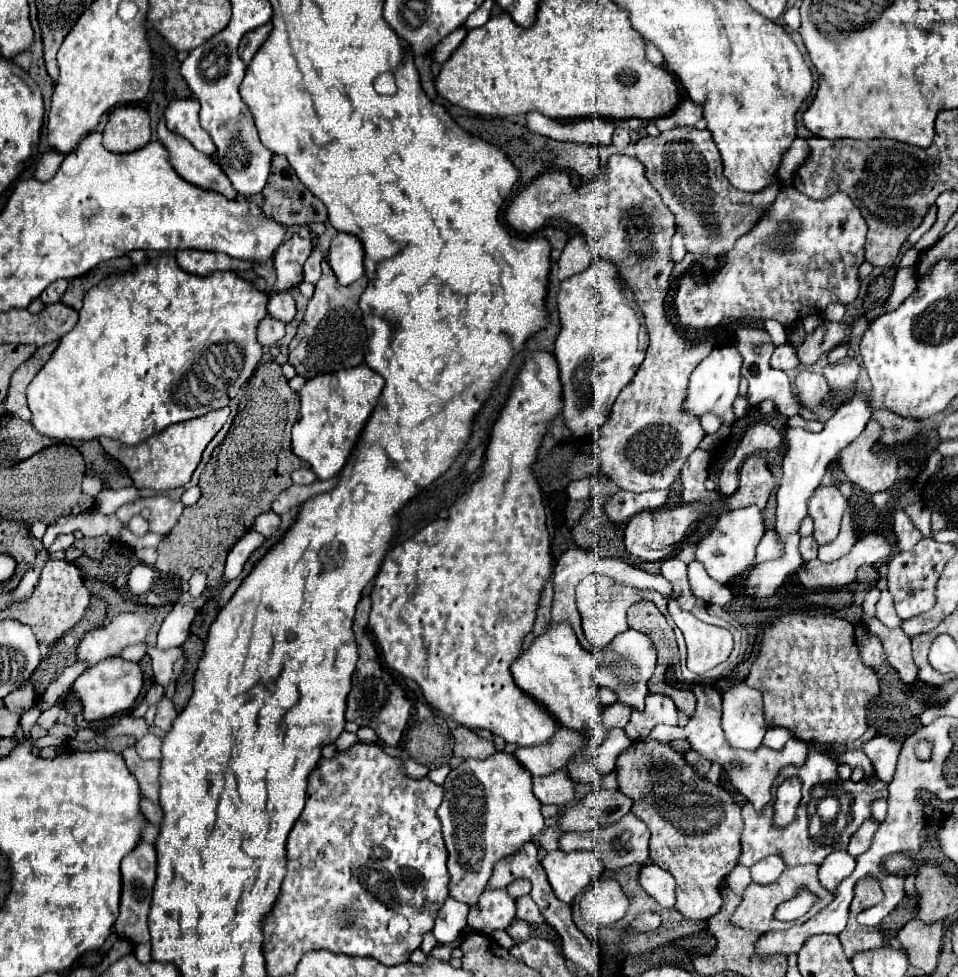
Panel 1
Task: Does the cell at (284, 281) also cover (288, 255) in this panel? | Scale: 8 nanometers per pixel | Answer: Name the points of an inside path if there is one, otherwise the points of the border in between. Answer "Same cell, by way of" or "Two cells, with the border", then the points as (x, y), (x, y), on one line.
Same cell, by way of (279, 265)

